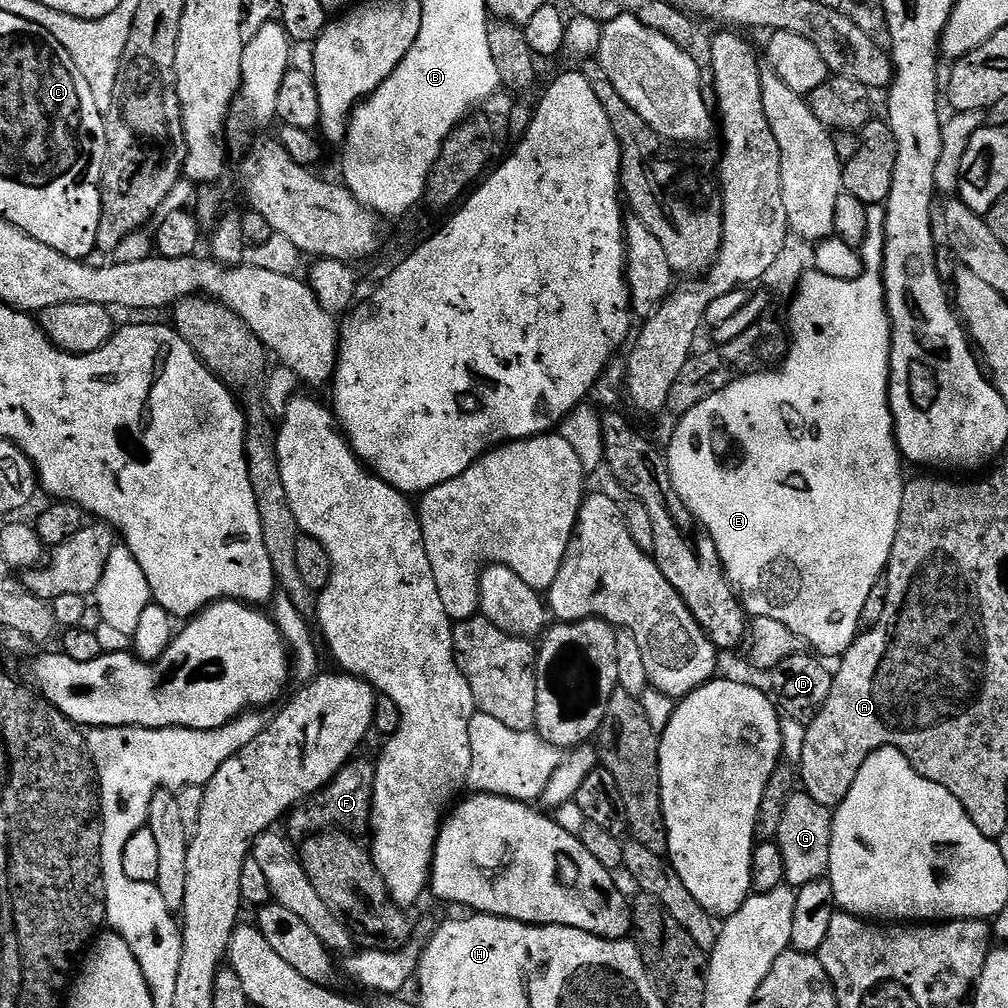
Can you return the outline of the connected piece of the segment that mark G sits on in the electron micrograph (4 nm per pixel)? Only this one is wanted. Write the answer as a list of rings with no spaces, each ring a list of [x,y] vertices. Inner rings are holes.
[[[793,792],[790,802],[786,802],[786,811],[782,813],[782,826],[774,843],[782,850],[782,859],[786,862],[785,881],[793,889],[799,890],[815,880],[823,880],[830,866],[830,842],[832,841],[833,809],[814,802],[807,792]]]

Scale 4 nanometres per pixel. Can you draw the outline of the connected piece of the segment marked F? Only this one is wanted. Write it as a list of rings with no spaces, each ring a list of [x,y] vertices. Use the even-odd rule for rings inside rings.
[[[371,759],[359,760],[345,764],[343,770],[325,788],[321,788],[315,796],[309,796],[303,804],[292,809],[286,825],[288,824],[287,831],[293,837],[304,838],[321,830],[360,834],[363,828],[365,831],[369,827],[372,819],[372,791],[376,781],[376,765]]]

